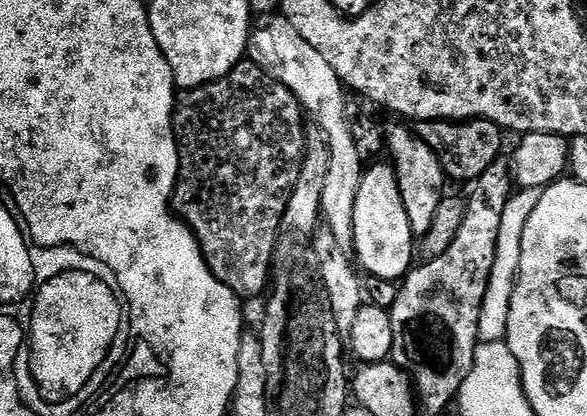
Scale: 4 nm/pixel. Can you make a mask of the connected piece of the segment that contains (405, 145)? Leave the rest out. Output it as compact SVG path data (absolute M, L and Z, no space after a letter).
M408 127L387 128L386 151L389 156L392 154L390 162L396 169L398 189L402 193L402 205L406 205L406 218L410 220L412 234L423 237L430 225L434 225L434 213L438 213L438 205L446 197L446 176L439 154Z

